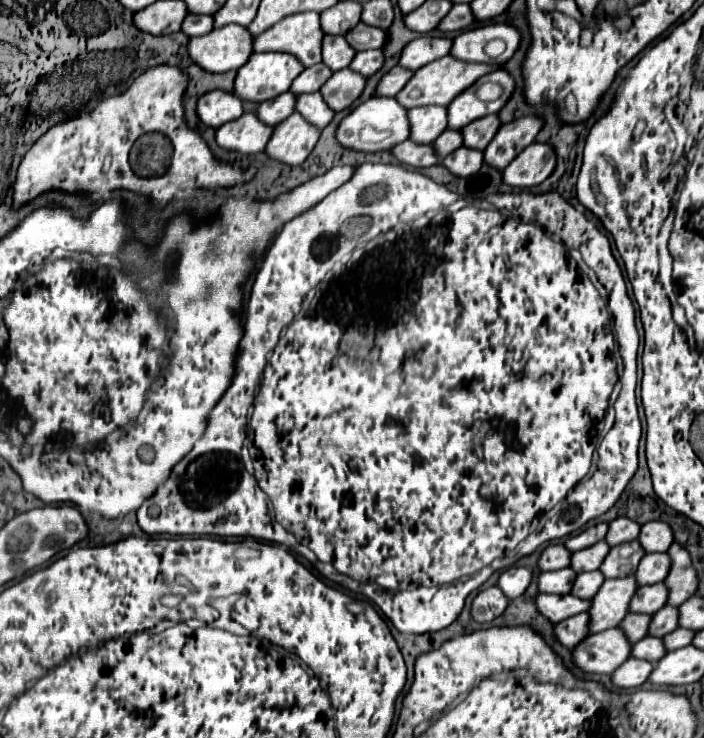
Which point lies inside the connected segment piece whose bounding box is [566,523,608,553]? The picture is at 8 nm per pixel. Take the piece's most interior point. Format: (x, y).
(593, 534)

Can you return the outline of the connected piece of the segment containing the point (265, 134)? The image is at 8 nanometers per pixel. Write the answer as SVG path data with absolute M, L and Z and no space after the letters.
M244 113L242 117L222 125L216 131L216 141L220 147L240 153L260 153L266 149L274 127L262 123L254 113Z

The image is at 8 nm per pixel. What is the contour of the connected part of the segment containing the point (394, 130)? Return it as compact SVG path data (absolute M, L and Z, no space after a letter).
M370 97L366 103L356 107L338 125L338 141L356 151L384 151L396 147L400 141L410 137L408 109L402 107L394 97Z

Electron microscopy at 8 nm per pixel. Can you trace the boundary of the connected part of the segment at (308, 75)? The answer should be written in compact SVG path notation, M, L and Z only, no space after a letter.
M324 63L312 65L312 67L304 69L304 73L300 73L300 77L296 77L290 91L296 95L298 93L316 93L330 77L332 77L332 69L328 69Z

